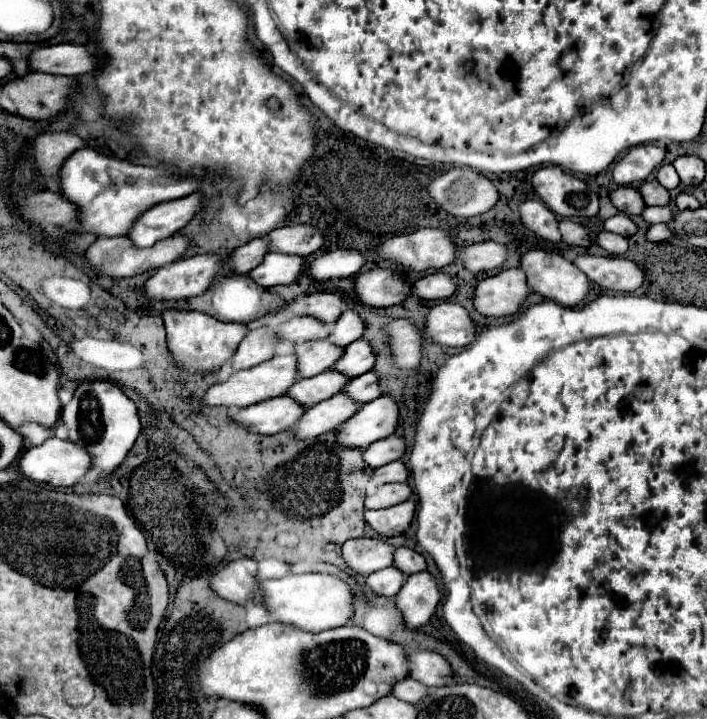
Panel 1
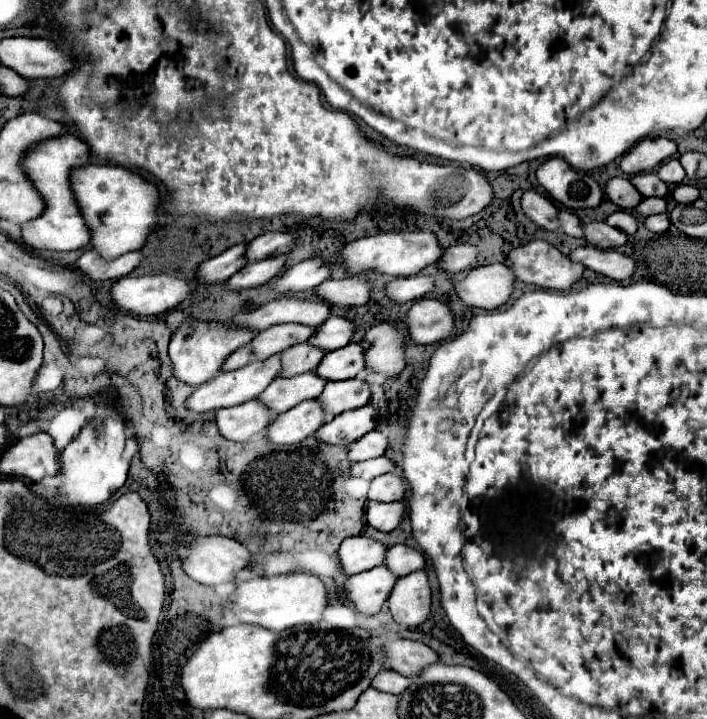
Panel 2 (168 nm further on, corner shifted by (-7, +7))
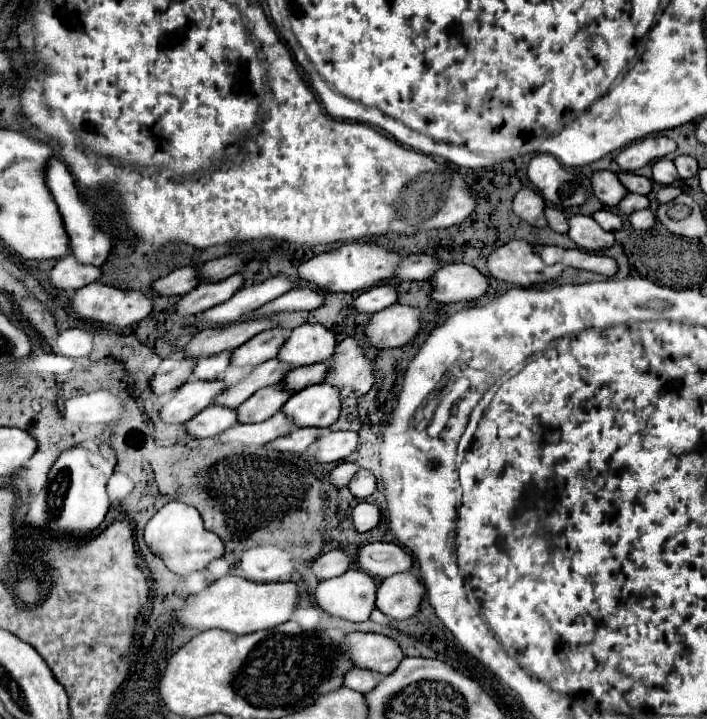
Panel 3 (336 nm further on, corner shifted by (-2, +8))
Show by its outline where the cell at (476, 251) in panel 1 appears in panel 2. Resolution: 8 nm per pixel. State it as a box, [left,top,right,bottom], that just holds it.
[435,243,477,275]

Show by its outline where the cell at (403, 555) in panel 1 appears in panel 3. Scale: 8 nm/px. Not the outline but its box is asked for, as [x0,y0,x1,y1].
[358,542,414,578]

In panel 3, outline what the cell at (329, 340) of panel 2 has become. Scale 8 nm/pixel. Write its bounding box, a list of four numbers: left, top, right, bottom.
[278,324,336,366]

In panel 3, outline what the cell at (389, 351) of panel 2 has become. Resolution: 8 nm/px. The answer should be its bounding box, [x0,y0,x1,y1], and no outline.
[326,336,376,394]

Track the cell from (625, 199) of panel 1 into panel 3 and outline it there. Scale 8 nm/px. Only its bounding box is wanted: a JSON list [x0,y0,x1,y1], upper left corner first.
[592,170,628,206]

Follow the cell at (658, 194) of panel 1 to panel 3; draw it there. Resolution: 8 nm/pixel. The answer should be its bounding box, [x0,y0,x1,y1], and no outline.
[618,172,652,194]

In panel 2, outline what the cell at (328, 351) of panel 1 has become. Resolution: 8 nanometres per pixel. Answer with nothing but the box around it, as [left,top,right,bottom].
[279,343,325,377]

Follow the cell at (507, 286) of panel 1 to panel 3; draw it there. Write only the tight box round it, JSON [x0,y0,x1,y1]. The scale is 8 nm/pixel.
[432,264,490,304]

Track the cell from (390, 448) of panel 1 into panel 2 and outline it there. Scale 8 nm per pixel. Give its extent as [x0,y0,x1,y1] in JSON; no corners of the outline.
[347,431,387,461]

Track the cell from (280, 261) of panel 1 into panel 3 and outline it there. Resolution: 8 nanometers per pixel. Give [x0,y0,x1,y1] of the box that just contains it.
[176,274,244,314]

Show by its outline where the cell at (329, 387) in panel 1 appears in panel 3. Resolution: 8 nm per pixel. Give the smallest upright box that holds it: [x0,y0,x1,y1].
[238,384,292,422]

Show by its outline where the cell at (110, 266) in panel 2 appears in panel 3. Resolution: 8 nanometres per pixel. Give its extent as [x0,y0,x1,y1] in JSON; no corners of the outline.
[50,254,102,290]

